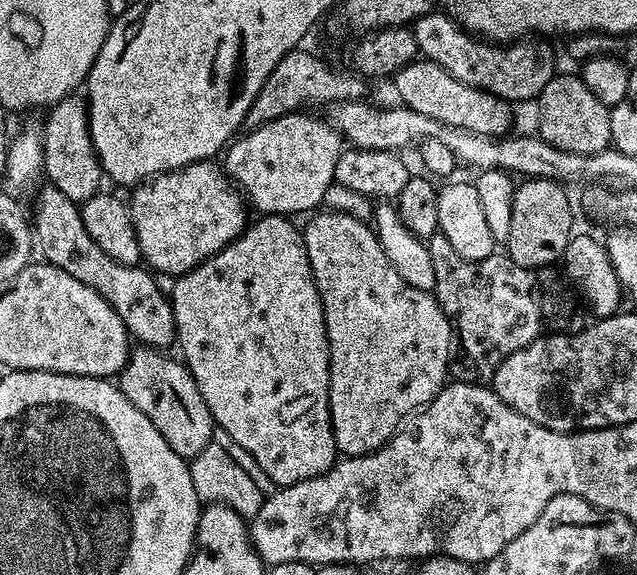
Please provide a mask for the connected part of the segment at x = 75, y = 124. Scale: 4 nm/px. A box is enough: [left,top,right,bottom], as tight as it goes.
[42,96,104,203]

